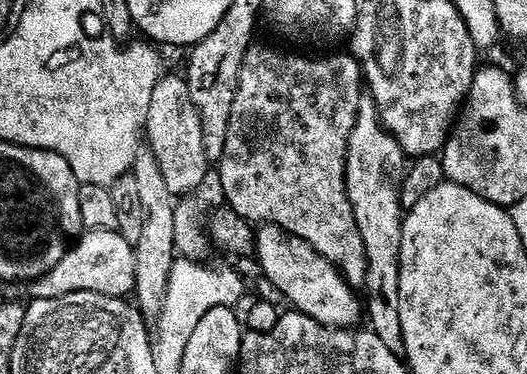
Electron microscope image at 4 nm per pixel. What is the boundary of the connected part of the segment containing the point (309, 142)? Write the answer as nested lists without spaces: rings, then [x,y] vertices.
[[[252,44],[243,60],[239,86],[237,87],[237,99],[233,103],[233,115],[229,119],[229,139],[225,143],[223,157],[217,163],[219,185],[223,188],[224,195],[227,196],[226,204],[247,221],[279,225],[292,237],[305,239],[305,243],[313,246],[326,261],[335,264],[336,269],[347,278],[348,285],[352,287],[362,286],[367,280],[365,243],[361,239],[361,231],[357,227],[353,207],[347,198],[347,144],[355,121],[359,118],[359,102],[364,100],[365,97],[365,78],[362,68],[350,52],[335,53],[332,57],[298,57],[295,53],[282,53],[279,49],[270,49],[267,45],[259,44]]]

